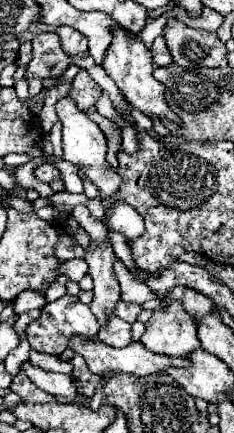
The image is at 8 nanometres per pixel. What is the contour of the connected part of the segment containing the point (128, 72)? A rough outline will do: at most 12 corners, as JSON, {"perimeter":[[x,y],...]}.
{"perimeter":[[112,28],[102,68],[126,100],[158,118],[178,118],[152,76],[150,50]]}

